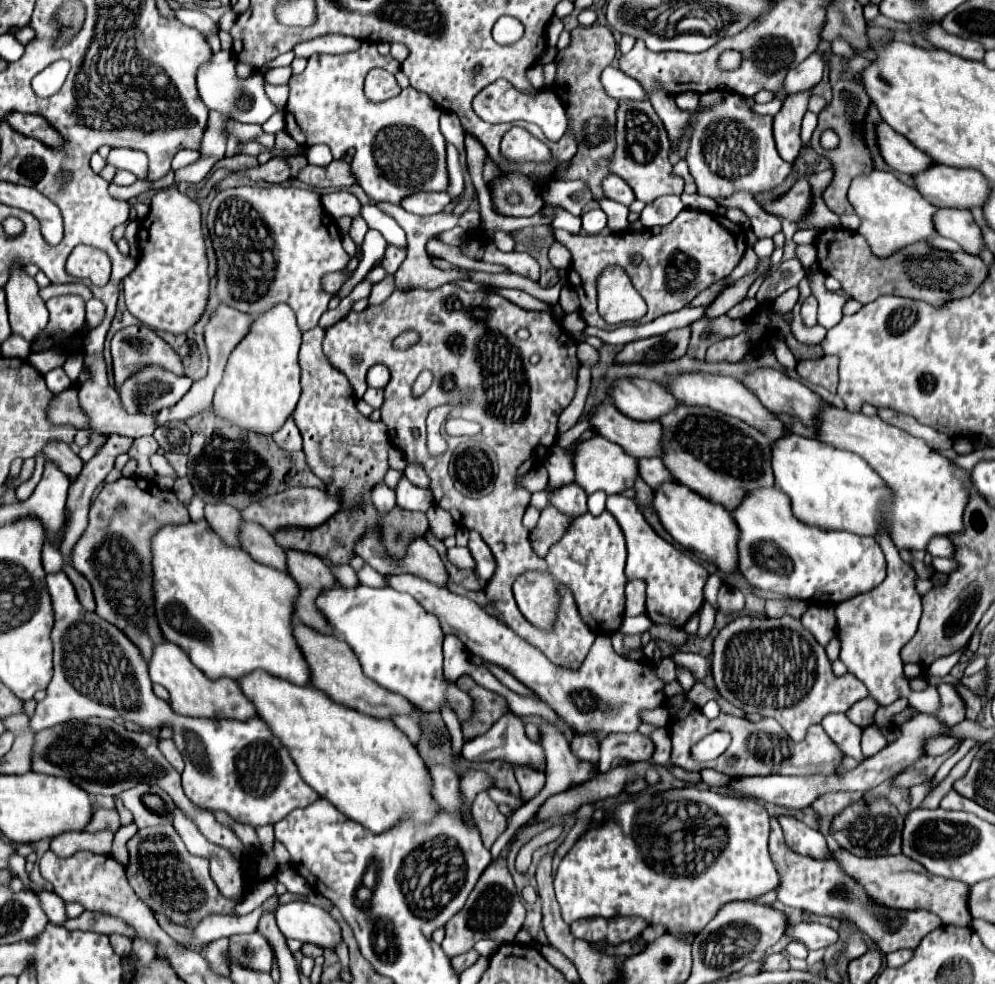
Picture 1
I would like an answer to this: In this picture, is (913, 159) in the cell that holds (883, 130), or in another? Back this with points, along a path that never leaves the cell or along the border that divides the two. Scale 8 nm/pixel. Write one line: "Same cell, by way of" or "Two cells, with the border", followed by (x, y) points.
Same cell, by way of (898, 145)

